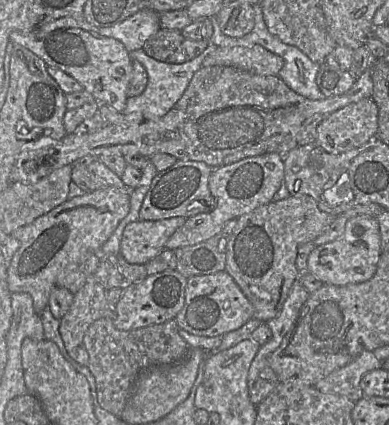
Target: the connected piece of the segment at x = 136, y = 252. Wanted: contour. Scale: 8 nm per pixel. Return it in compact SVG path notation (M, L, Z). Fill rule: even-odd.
M173 217L158 221L138 220L129 223L122 233L119 256L130 264L146 265L166 249L166 242L186 219Z

